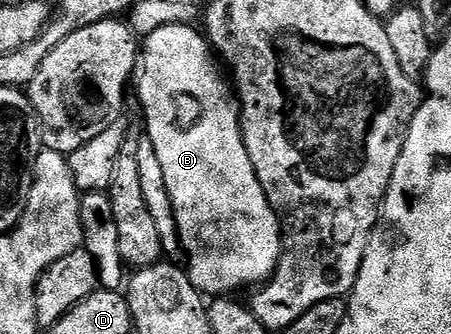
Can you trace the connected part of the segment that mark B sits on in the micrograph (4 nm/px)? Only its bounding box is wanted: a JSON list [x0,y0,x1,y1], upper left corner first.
[137,23,285,297]

